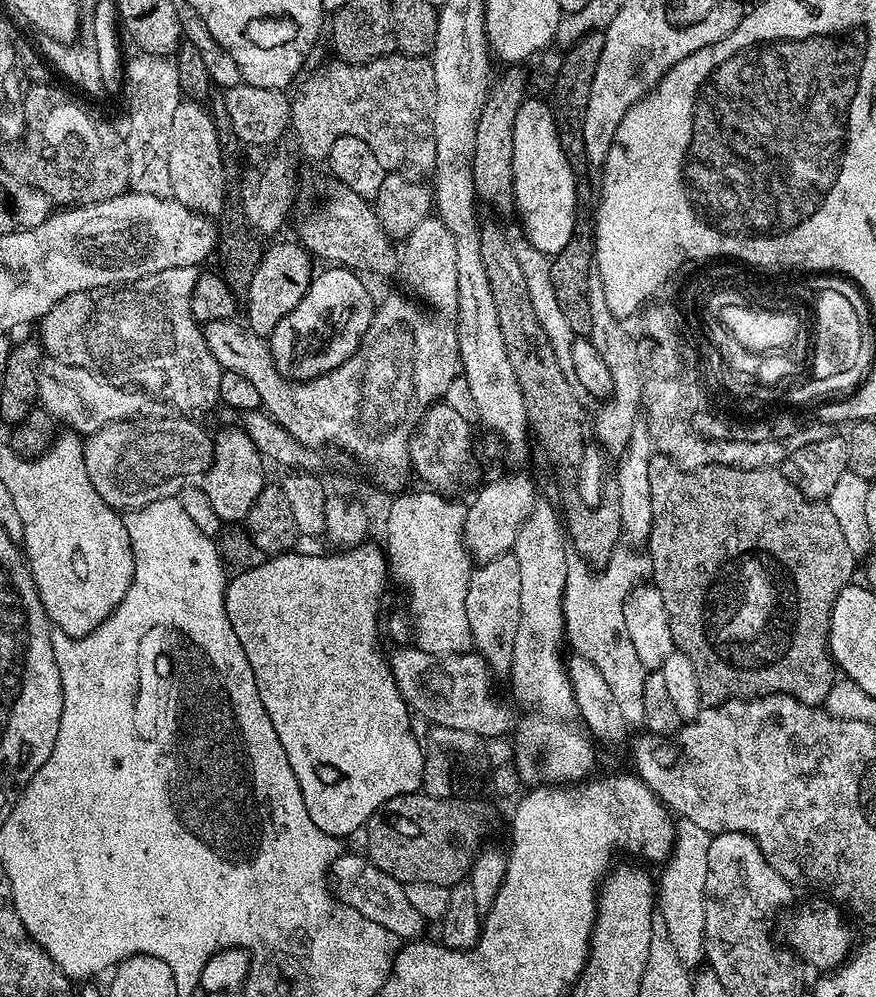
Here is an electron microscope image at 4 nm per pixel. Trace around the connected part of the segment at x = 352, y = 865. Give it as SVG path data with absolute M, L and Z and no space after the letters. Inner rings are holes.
M347 852L337 856L330 869L330 887L336 899L358 910L358 914L370 918L370 922L386 926L386 930L390 930L401 941L411 942L423 937L426 921L411 904L410 898L406 898L404 885L390 874L378 870L378 866L374 866L367 855L355 856L354 853Z

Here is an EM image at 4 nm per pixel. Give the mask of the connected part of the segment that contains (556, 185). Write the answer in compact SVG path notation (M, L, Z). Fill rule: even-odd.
M525 99L514 122L512 194L514 208L524 223L523 235L549 258L558 255L574 235L576 216L576 171L570 166L558 138L553 109L540 100Z

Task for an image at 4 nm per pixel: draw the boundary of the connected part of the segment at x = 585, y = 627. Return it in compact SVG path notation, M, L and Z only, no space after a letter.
M625 546L617 547L607 564L600 571L593 570L585 560L573 559L566 574L566 590L564 591L564 635L572 650L579 655L590 658L598 670L602 670L602 678L610 686L618 706L622 709L622 718L626 718L629 726L640 726L644 722L644 705L642 693L648 672L642 666L638 653L634 651L634 642L630 642L630 630L624 621L624 603L637 583L636 571L640 568L640 560Z

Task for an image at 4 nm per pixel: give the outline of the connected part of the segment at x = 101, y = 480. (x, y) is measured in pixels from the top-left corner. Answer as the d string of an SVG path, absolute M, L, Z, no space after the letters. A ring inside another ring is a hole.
M180 414L156 416L153 420L119 420L102 426L102 430L91 433L84 440L84 465L86 474L90 474L90 486L111 508L131 510L141 508L150 502L161 499L164 487L171 480L183 481L185 478L200 478L211 466L213 437L204 428L195 424L195 419L185 418Z

